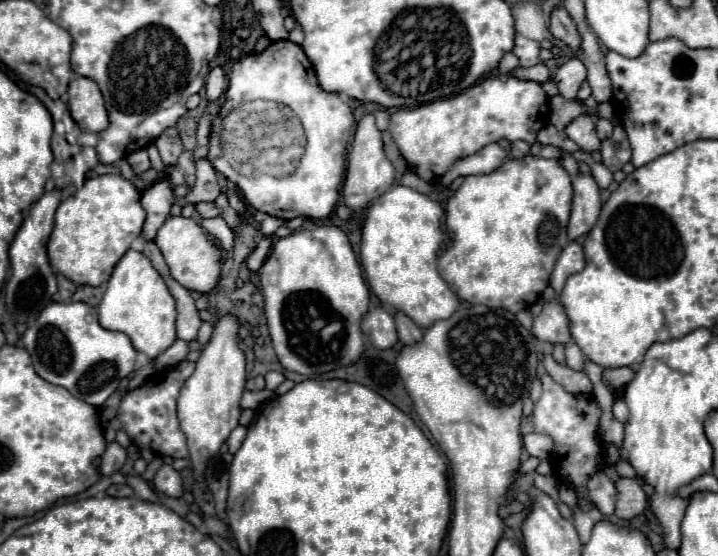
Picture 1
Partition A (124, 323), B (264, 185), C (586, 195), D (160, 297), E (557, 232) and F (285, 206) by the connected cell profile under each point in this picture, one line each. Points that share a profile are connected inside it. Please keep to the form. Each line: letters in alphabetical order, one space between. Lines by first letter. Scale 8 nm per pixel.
A D
B F
C
E

